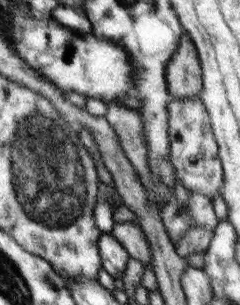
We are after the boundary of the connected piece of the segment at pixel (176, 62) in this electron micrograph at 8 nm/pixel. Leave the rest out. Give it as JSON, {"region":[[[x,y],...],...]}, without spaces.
{"region":[[[184,30],[178,50],[172,54],[172,58],[166,64],[168,92],[174,98],[182,100],[194,98],[194,96],[200,97],[203,86],[202,70],[194,42]]]}

